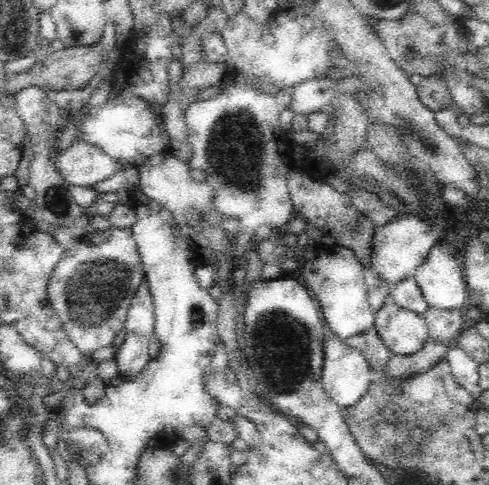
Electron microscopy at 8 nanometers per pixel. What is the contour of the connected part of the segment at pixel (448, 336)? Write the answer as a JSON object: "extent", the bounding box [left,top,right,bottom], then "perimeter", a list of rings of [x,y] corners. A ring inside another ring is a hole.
{"extent":[423,308,464,345],"perimeter":[[[429,308],[428,312],[424,312],[423,318],[429,330],[429,338],[445,345],[456,339],[464,330],[464,316],[460,309],[439,311],[436,308]]]}

